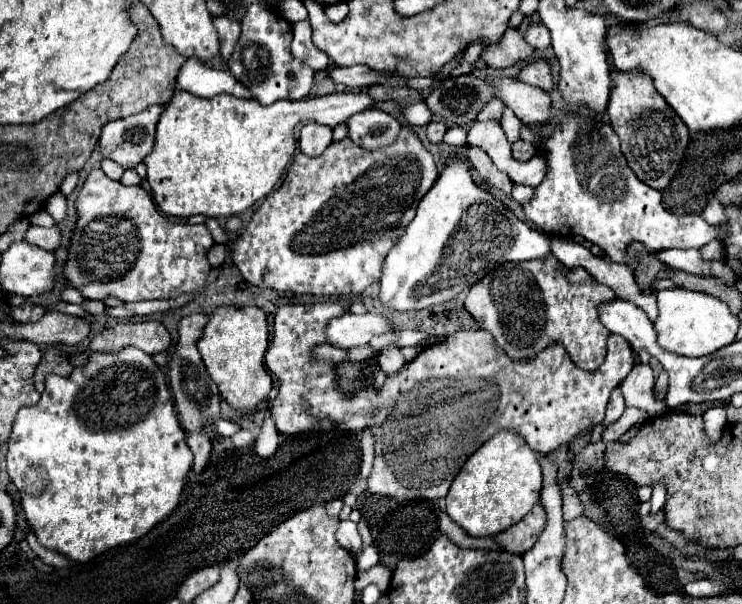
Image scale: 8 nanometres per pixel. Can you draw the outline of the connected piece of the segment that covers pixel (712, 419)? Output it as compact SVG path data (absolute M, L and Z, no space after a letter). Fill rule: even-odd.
M712 407L708 409L708 425L706 425L706 431L708 431L708 437L712 443L720 441L720 431L722 427L726 425L726 409L724 407Z

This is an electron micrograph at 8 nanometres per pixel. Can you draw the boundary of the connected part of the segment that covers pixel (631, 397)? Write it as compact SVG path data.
M634 363L628 377L620 383L620 391L624 393L626 407L636 407L640 411L646 411L650 417L662 415L668 407L662 401L656 401L656 397L652 395L654 381L656 379L650 365Z

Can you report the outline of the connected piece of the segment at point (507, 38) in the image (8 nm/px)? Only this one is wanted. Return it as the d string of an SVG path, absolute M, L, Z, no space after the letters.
M506 29L504 37L500 39L500 45L492 45L492 49L484 49L480 59L492 67L492 69L504 69L518 61L528 59L534 53L530 45L524 43L522 35L516 29Z

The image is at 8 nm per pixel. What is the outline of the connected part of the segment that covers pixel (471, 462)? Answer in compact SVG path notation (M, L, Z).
M500 431L490 437L460 469L446 495L446 513L472 537L492 537L516 525L536 503L542 489L538 453L516 433Z

